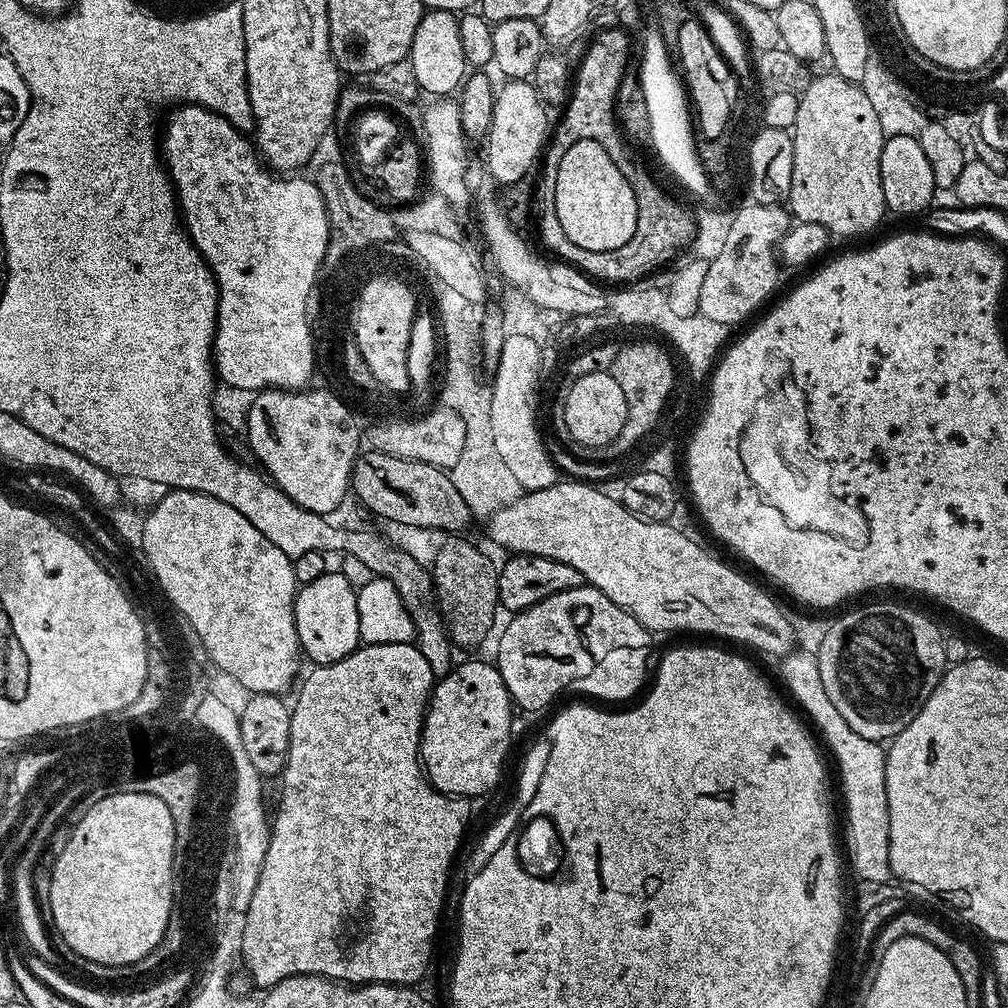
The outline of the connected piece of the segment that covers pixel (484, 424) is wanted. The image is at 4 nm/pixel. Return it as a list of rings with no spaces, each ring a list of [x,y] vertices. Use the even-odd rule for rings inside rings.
[[[453,310],[440,312],[440,334],[446,340],[446,360],[456,373],[448,372],[444,376],[440,390],[439,405],[446,409],[452,409],[462,418],[466,426],[466,441],[462,446],[461,457],[449,471],[451,481],[462,495],[466,504],[471,507],[473,515],[486,518],[498,510],[513,504],[520,498],[524,489],[518,478],[503,461],[502,454],[498,451],[498,445],[494,441],[494,428],[490,421],[490,406],[492,405],[492,389],[484,386],[480,388],[474,375],[464,372],[470,364],[472,350],[470,344],[474,342],[472,330],[466,323],[454,320]]]

